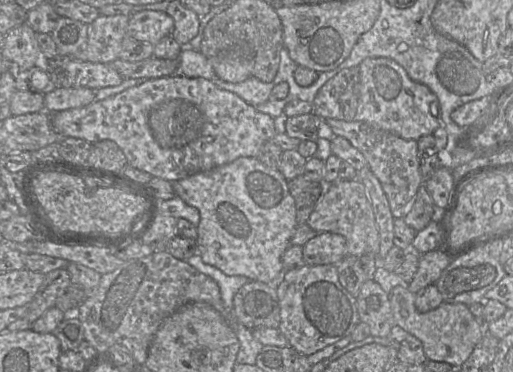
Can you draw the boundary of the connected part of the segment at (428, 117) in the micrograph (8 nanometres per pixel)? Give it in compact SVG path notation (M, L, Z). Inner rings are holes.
M384 57L367 58L358 67L360 92L354 120L416 141L423 136L433 135L442 125L437 96L426 85L413 81L396 61Z

